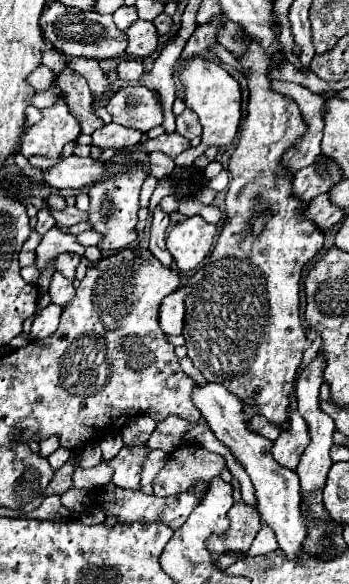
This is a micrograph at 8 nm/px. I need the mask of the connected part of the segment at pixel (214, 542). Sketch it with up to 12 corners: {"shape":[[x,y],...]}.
{"shape":[[244,502],[230,508],[230,528],[208,550],[246,552],[260,516]]}

